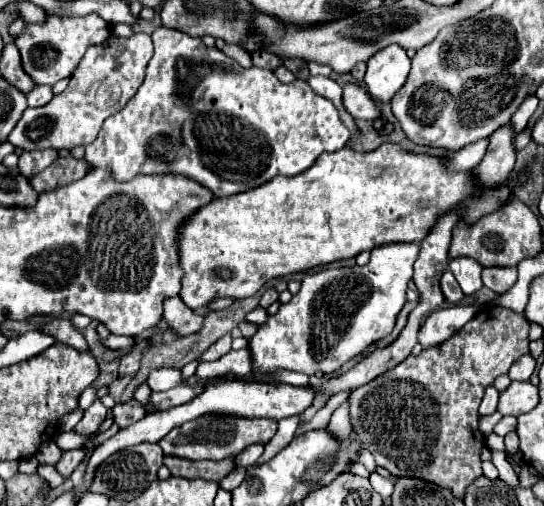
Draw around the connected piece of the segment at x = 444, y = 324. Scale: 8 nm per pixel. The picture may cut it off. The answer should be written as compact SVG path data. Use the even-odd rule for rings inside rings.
M453 305L449 309L433 311L419 329L419 343L423 347L439 345L457 333L467 321L475 317L479 305Z

